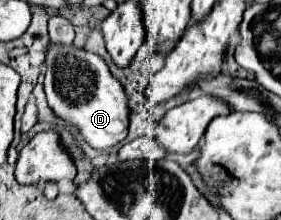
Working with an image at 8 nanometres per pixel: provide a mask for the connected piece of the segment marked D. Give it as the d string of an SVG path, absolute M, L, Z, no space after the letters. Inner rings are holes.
M50 44L46 52L46 64L48 70L44 78L44 92L48 106L60 120L74 126L82 140L96 150L112 148L126 138L130 122L130 98L120 80L112 76L102 56L74 46Z

